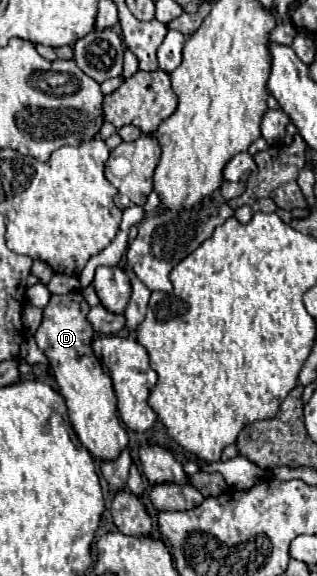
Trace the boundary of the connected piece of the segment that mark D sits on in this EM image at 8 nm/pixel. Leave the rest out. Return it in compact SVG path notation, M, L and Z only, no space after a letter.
M72 291L66 295L52 295L48 305L42 309L42 325L38 327L34 339L38 343L38 349L48 357L54 369L60 393L66 399L70 423L80 443L96 459L104 461L118 457L118 453L128 445L128 435L120 425L116 413L116 395L112 389L110 375L102 369L90 345L90 341L94 339L94 331L86 321L88 309L90 307L80 291Z

